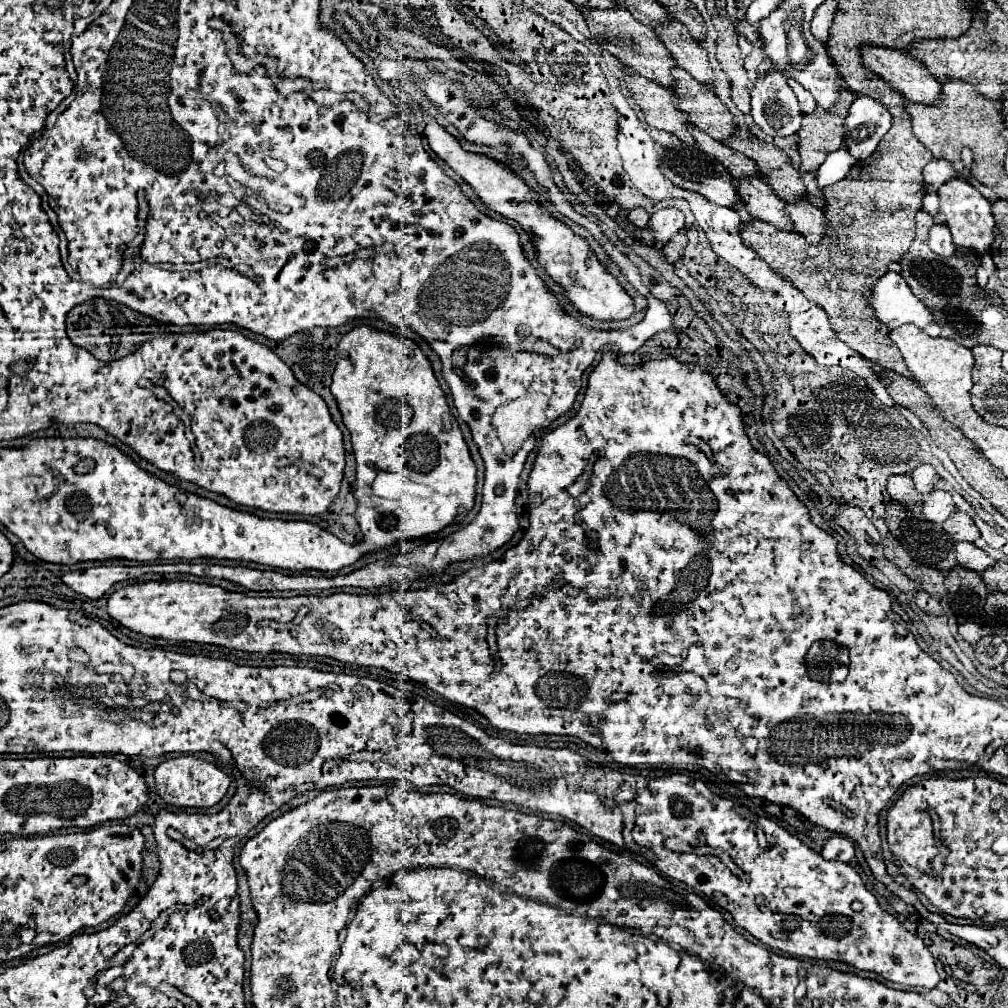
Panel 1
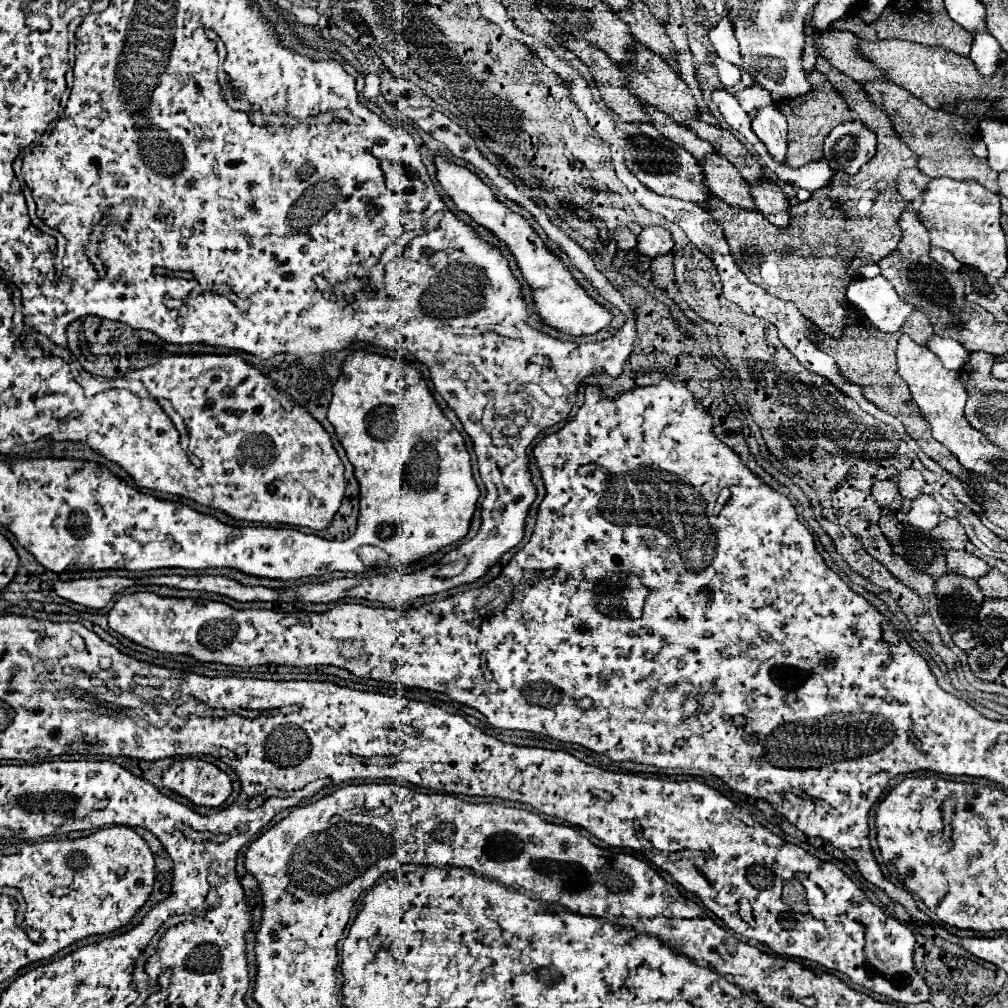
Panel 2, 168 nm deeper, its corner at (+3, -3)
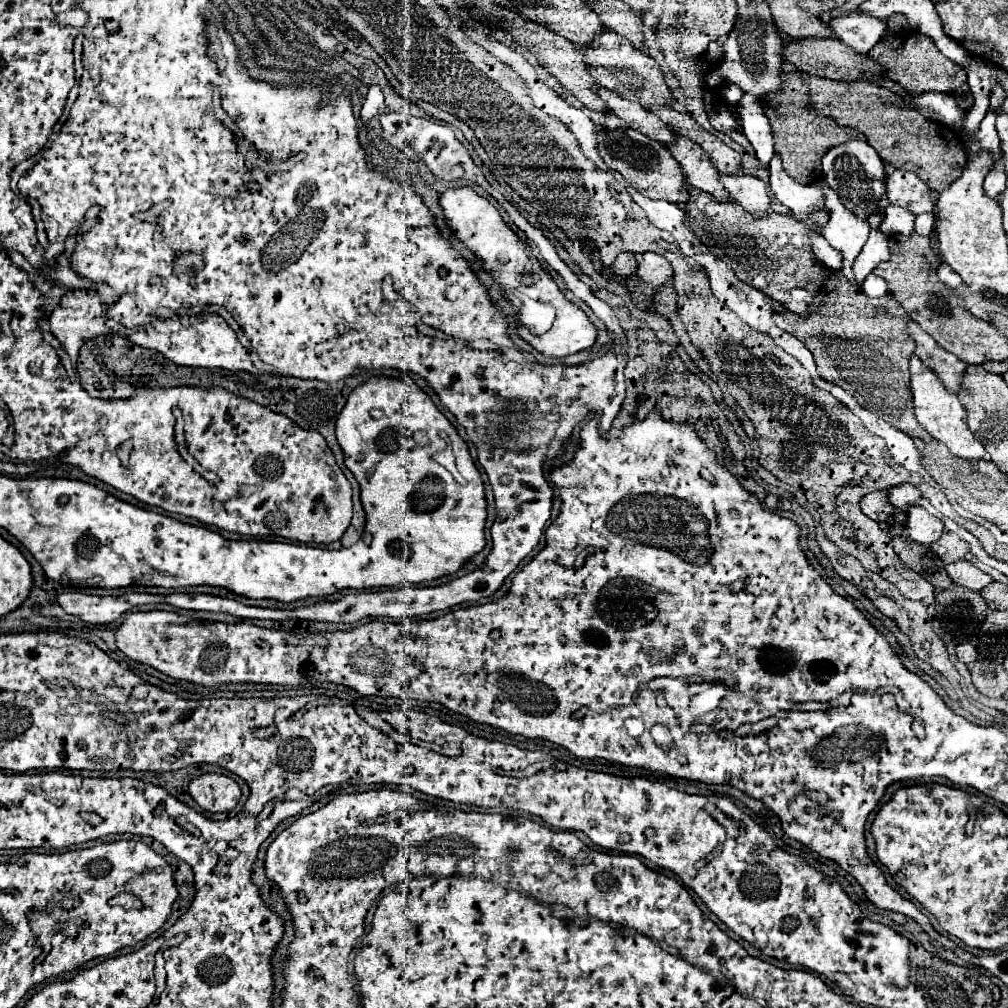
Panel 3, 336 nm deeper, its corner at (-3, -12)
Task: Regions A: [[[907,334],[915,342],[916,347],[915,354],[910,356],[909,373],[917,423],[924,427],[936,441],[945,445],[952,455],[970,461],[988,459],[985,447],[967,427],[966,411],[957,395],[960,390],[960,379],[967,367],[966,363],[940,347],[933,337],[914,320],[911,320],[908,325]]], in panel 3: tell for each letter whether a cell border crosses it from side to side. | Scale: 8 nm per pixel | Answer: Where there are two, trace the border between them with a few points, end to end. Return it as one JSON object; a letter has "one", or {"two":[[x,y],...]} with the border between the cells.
{"A":{"two":[[915,353],[941,382],[956,394]]}}

